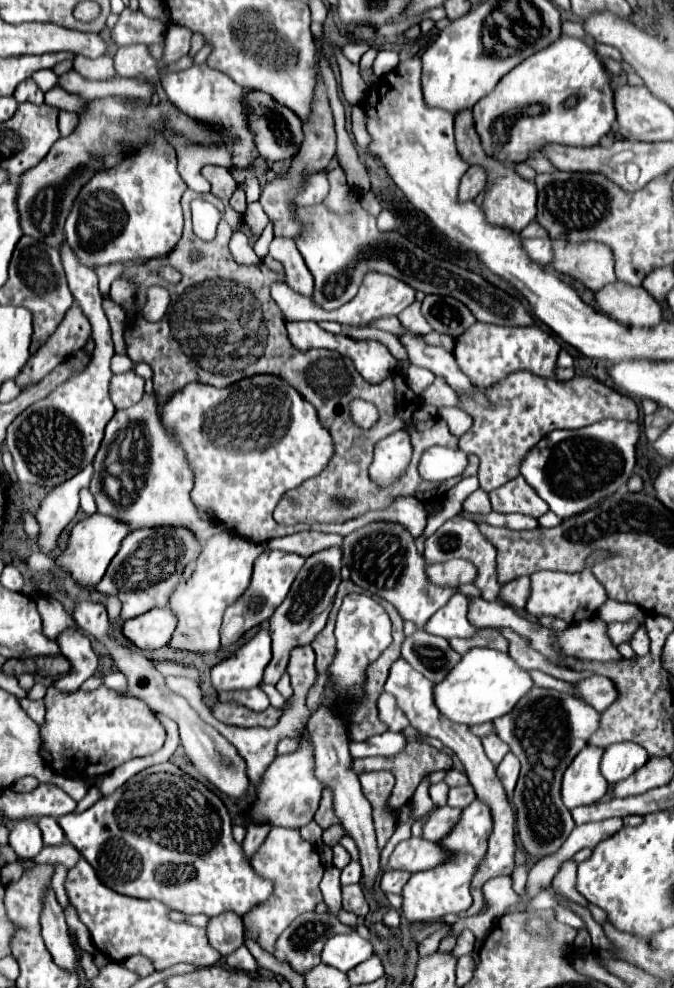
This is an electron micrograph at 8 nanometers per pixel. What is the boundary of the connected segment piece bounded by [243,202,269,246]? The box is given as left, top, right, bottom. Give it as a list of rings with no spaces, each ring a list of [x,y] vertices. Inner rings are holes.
[[[253,202],[253,204],[247,206],[247,212],[245,212],[243,222],[249,226],[249,232],[251,232],[251,236],[249,236],[249,246],[253,246],[253,244],[259,240],[261,232],[265,230],[265,226],[269,224],[269,218],[267,218],[267,214],[263,212],[263,208],[259,206],[259,202]]]

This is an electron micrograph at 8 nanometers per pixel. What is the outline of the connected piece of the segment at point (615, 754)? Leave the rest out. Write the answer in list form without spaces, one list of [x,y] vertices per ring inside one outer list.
[[[633,742],[612,744],[603,754],[601,774],[613,786],[631,776],[635,770],[639,770],[647,760],[649,756],[643,746]]]

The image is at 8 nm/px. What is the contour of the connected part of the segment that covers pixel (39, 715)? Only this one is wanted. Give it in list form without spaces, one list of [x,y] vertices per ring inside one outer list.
[[[21,698],[19,704],[21,704],[21,708],[31,716],[31,720],[35,720],[37,724],[43,724],[43,720],[45,720],[45,704],[43,704],[43,700]]]

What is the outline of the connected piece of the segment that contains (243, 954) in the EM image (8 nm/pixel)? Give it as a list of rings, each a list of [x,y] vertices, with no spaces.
[[[241,946],[241,948],[237,948],[235,952],[231,952],[227,958],[227,964],[229,964],[229,968],[233,968],[233,970],[241,970],[241,972],[257,972],[257,962],[255,962],[255,958],[251,956],[251,952],[247,950],[247,946]]]

